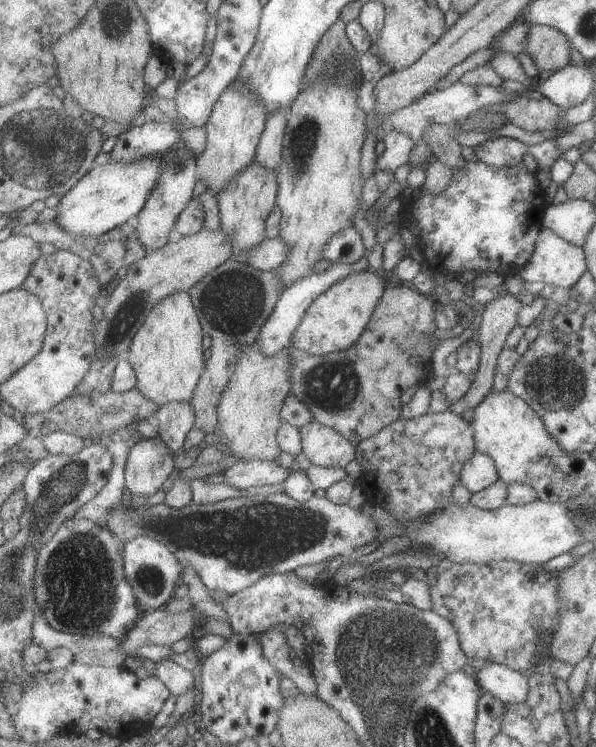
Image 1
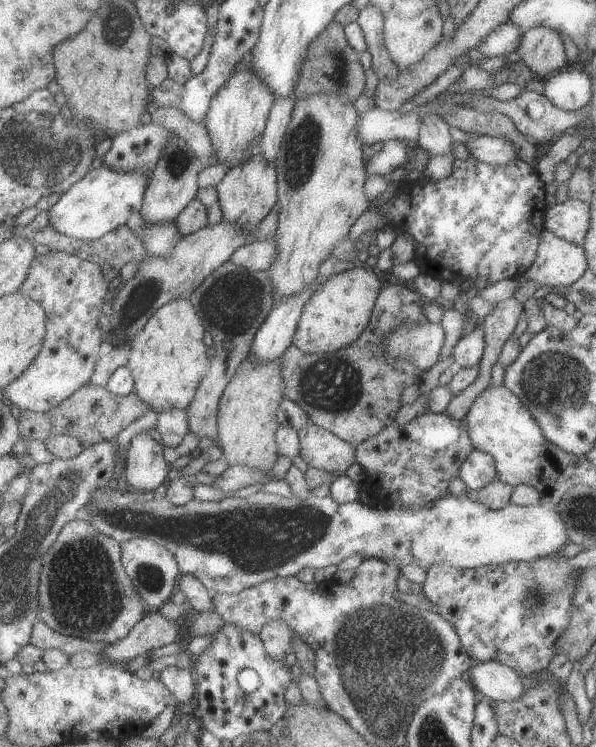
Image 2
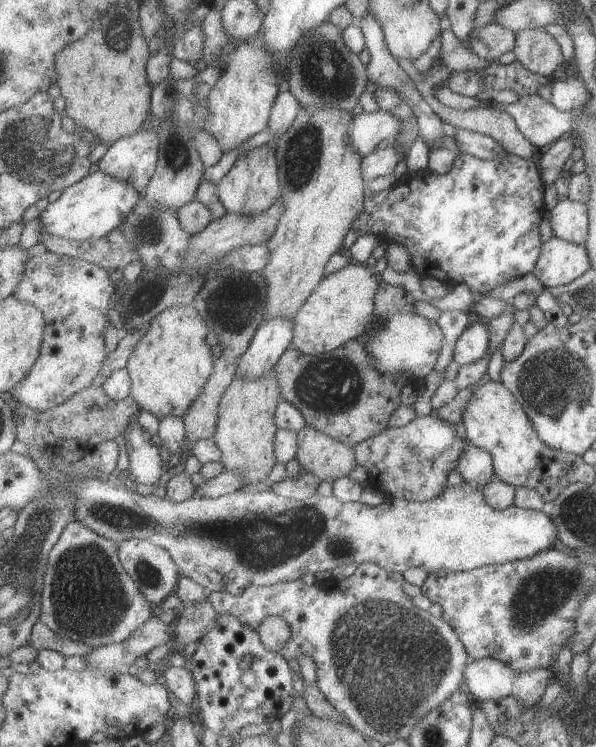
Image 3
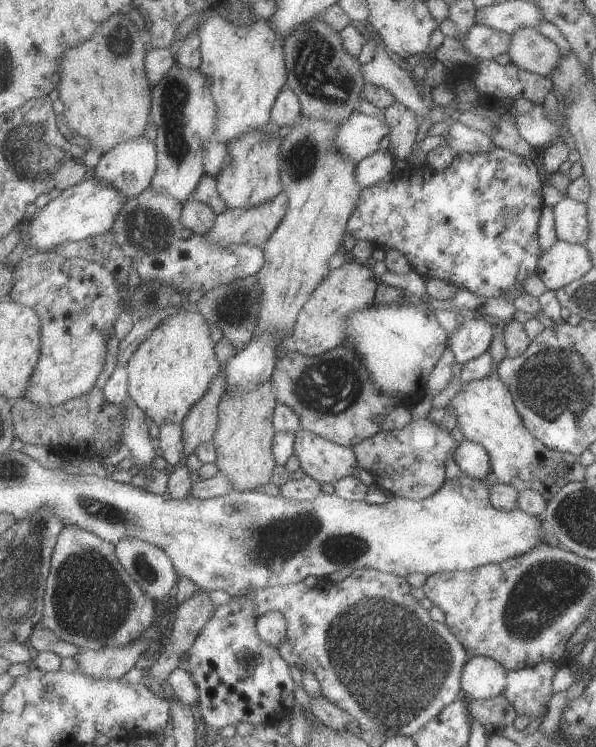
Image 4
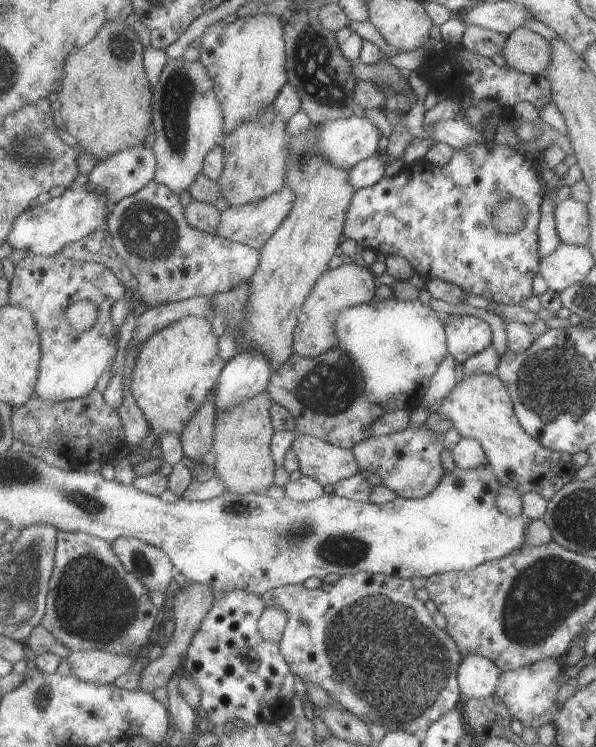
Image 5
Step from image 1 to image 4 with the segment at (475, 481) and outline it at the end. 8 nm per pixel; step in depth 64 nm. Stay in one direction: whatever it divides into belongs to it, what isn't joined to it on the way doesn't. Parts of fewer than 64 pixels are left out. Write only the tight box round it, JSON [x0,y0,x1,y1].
[455,438,492,479]

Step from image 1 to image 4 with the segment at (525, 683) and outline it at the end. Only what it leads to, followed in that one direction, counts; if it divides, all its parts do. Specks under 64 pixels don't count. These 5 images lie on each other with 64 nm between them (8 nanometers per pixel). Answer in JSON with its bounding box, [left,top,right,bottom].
[462,655,508,699]

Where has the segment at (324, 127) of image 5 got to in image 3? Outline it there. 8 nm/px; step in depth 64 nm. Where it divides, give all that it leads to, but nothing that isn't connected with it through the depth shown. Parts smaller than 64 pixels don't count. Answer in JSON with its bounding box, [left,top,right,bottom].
[348,110,402,158]

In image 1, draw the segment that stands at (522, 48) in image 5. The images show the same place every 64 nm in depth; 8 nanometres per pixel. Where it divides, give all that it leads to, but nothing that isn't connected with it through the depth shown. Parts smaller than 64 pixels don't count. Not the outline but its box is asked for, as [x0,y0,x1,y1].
[526,25,571,76]

